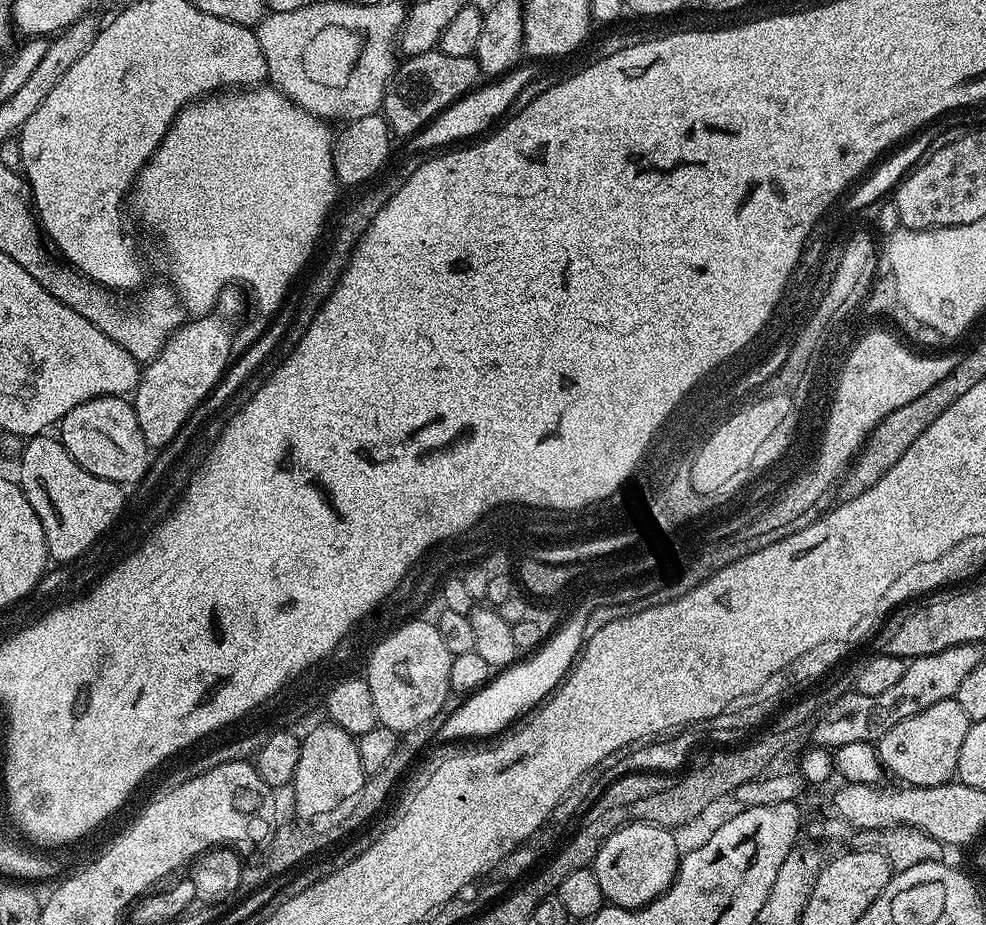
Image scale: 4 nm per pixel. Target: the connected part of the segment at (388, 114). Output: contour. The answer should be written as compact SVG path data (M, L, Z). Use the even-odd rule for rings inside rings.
M439 50L423 52L417 56L409 56L397 67L384 91L384 107L382 115L388 121L388 129L393 137L404 136L411 138L423 128L433 117L439 115L444 108L448 108L456 100L460 100L477 87L478 69L475 55L458 57Z

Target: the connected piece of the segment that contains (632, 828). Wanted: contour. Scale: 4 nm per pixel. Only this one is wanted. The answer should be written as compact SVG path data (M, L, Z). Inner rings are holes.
M633 822L608 833L601 840L596 859L590 867L609 905L640 908L651 900L657 900L670 887L676 879L681 855L669 829L659 828L656 824Z

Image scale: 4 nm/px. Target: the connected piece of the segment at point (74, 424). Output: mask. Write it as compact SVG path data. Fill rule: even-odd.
M99 396L74 406L74 410L70 410L60 419L58 439L66 451L72 455L74 462L78 462L78 466L82 466L82 470L86 470L98 478L106 478L121 486L136 483L139 485L148 472L150 449L142 430L138 426L133 401L123 396Z

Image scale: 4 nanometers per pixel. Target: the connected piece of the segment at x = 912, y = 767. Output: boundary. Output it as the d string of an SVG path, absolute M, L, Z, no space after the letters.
M955 698L943 700L894 726L878 741L878 755L880 763L885 769L888 768L897 776L897 781L914 788L925 788L926 786L938 786L947 784L956 775L958 766L958 754L962 751L962 742L966 738L966 730L970 721L966 710L958 706Z

